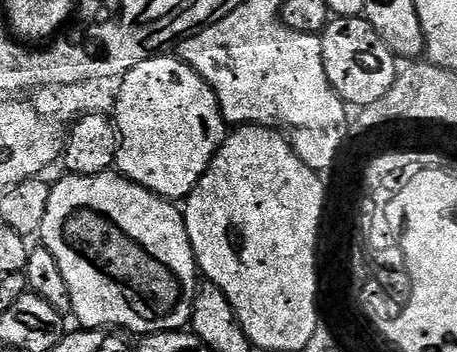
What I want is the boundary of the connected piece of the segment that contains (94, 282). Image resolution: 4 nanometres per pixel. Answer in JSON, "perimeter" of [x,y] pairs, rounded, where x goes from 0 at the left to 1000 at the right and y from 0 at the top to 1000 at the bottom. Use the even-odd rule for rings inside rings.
{"perimeter":[[[252,486],[201,503],[138,497],[129,517],[112,526],[92,673],[92,705],[105,707],[116,736],[125,736],[133,781],[142,781],[155,889],[182,935],[234,940],[249,929],[311,952],[400,935],[416,915],[431,830],[427,716],[394,585],[363,560],[346,560]]]}

